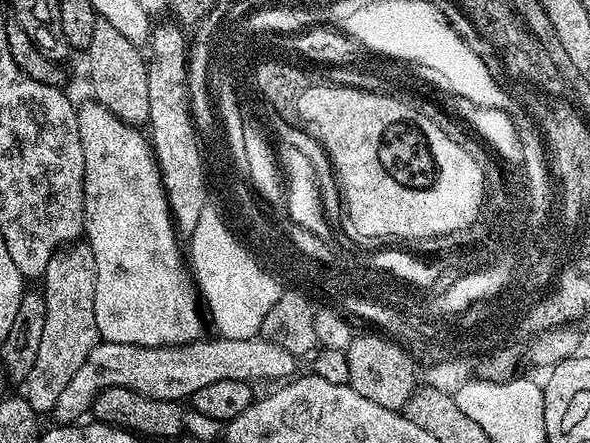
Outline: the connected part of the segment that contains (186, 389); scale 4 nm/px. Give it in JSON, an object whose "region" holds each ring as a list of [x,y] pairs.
{"region":[[[211,336],[206,342],[188,341],[185,346],[135,346],[99,341],[86,356],[86,364],[74,372],[74,380],[66,384],[58,404],[50,412],[60,424],[72,424],[92,409],[94,400],[106,388],[130,388],[142,392],[142,396],[154,396],[154,400],[170,400],[183,403],[191,399],[198,388],[217,380],[238,380],[258,384],[263,378],[288,380],[297,373],[297,355],[270,344],[259,336],[246,340],[230,340]]]}

